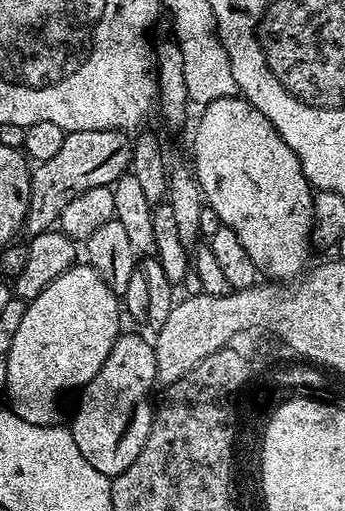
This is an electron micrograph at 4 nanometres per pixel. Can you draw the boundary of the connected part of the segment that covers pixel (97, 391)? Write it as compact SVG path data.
M120 334L113 342L113 348L109 350L109 356L97 370L97 374L78 393L79 405L71 416L69 427L73 434L73 442L77 442L77 450L86 458L101 474L113 478L121 474L141 454L141 446L145 446L145 438L149 438L151 429L152 409L147 409L147 399L151 391L157 388L155 375L157 374L157 358L155 357L155 345L150 339L142 340L139 336L127 336Z

